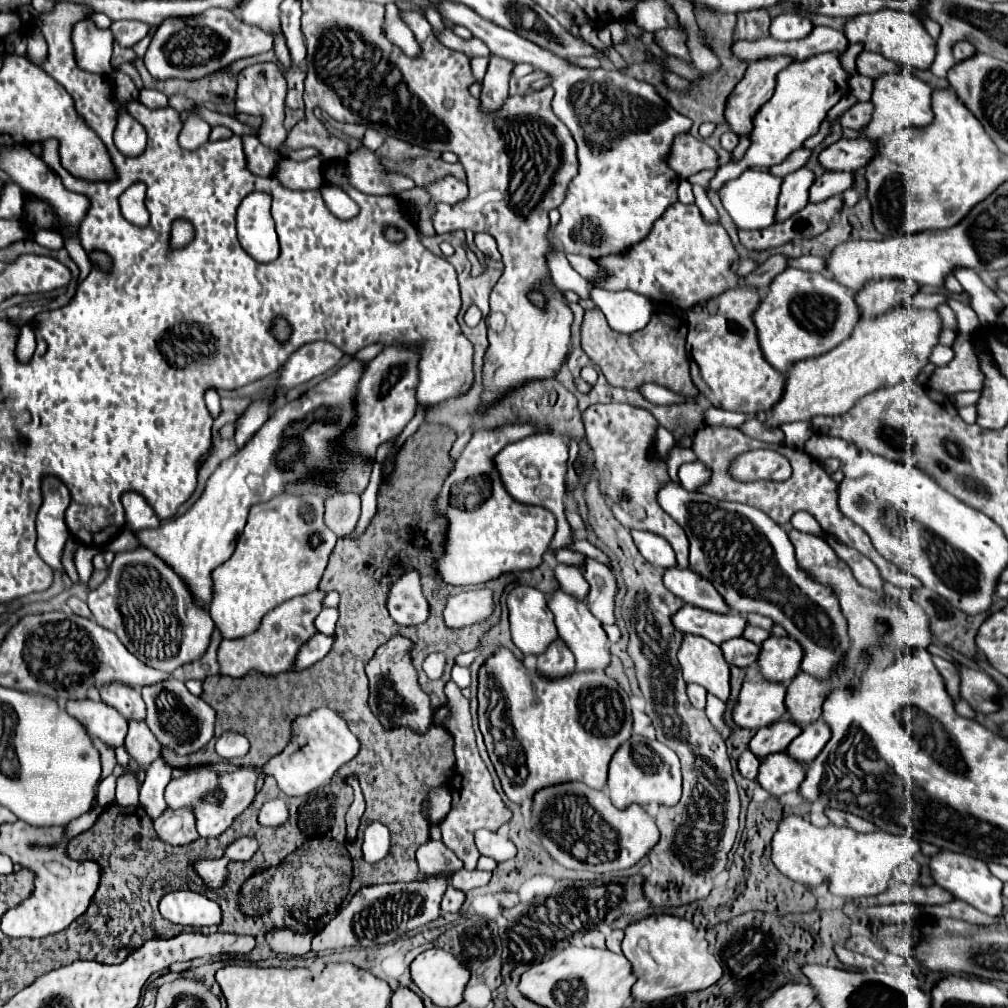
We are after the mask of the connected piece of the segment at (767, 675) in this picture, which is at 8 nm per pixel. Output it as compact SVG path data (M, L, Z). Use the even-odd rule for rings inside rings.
M771 635L769 639L765 639L765 641L761 643L761 653L759 653L759 657L757 657L757 663L759 663L759 669L761 669L763 679L769 681L769 683L785 683L785 681L789 683L789 681L793 681L795 675L799 673L799 663L801 663L801 659L803 659L801 653L803 653L803 649L801 649L799 643L795 643L791 637L779 639L779 637Z

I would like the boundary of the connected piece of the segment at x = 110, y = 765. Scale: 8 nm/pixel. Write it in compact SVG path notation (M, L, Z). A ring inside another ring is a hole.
M93 739L93 743L95 743L95 747L99 749L99 753L101 753L101 766L102 766L102 773L101 782L104 778L109 776L115 765L117 765L117 760L115 757L115 749L111 749L111 747L107 747L101 739Z

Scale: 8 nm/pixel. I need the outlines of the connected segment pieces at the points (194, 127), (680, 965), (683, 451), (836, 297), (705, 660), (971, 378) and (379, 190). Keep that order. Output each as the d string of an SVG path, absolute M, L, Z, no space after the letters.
M191 115L191 117L185 121L185 125L183 125L181 133L179 133L179 145L181 145L183 149L187 149L187 151L193 151L193 149L197 149L199 145L207 143L209 133L211 133L209 123L205 123L203 119Z
M649 915L625 927L623 955L631 961L637 983L633 997L641 1001L659 1001L671 995L707 989L721 979L721 965L709 953L709 943L697 933L697 927L673 915Z
M676 443L673 450L670 452L666 464L668 474L672 481L680 484L678 478L678 469L683 463L689 463L697 460L697 456L693 453L691 449L682 448L678 443Z
M791 267L771 281L767 295L759 301L759 307L753 313L763 357L783 375L789 371L791 363L823 355L837 347L851 335L857 321L859 309L849 289L843 289L843 285L823 273L809 273Z
M685 635L677 657L683 671L683 679L687 683L703 685L721 701L727 701L729 665L723 661L721 647L699 635Z
M959 333L953 343L953 351L955 351L953 361L949 361L943 367L937 367L929 377L927 385L945 395L953 395L959 391L981 391L983 373L979 371L971 345L973 339L969 335Z
M363 145L349 153L349 157L345 159L345 169L349 185L369 195L399 193L403 189L415 187L415 183L409 177L385 171L379 159Z

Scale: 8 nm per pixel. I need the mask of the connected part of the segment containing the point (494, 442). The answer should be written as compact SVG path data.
M505 425L495 431L477 431L445 479L439 497L435 499L435 513L447 519L443 555L435 565L445 583L485 583L505 571L533 569L541 563L541 555L555 533L553 513L537 505L513 501L509 493L505 493L499 475L489 461L503 445L533 433L537 433L537 429L531 429L531 425Z

